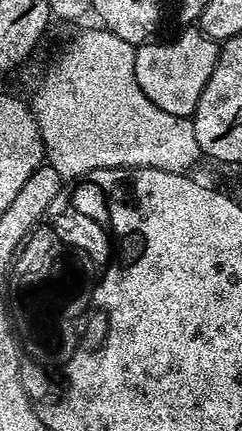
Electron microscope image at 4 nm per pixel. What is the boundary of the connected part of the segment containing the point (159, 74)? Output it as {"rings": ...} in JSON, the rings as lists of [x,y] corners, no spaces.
{"rings":[[[186,28],[179,38],[171,42],[158,41],[147,40],[135,49],[136,84],[140,84],[140,92],[144,92],[156,108],[164,108],[164,112],[172,112],[172,116],[177,118],[190,118],[196,104],[200,104],[200,96],[204,92],[204,84],[208,84],[208,76],[212,76],[212,68],[216,68],[219,43],[197,28]]]}

